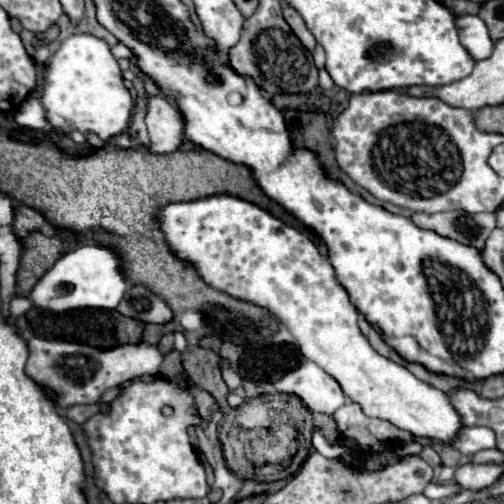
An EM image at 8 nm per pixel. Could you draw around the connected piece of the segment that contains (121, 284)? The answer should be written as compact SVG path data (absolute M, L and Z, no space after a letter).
M86 243L74 251L64 253L54 263L54 267L46 271L42 279L38 279L28 299L32 301L34 307L52 311L52 313L64 313L64 311L86 309L86 307L116 309L126 289L128 289L128 281L122 275L120 257L108 247Z

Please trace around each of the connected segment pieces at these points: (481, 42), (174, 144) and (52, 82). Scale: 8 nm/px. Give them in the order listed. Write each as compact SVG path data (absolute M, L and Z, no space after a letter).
M462 15L462 17L456 17L454 23L458 27L462 45L466 47L466 51L470 51L470 55L474 55L476 61L488 59L492 55L494 41L488 35L486 23L478 15Z
M150 95L146 127L152 153L172 153L184 141L184 119L164 99Z
M76 33L62 41L46 65L40 103L46 111L46 121L56 133L94 133L108 141L122 133L122 87L122 69L110 51L110 45L90 33Z

